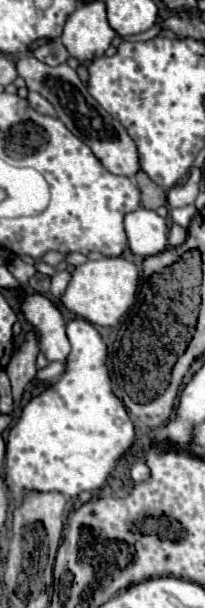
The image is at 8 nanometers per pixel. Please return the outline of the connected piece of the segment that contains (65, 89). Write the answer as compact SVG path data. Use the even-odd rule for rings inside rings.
M26 57L20 59L16 63L18 75L26 81L26 87L30 91L40 93L44 99L48 99L52 103L52 107L56 109L56 117L72 131L78 133L78 137L82 137L82 141L86 141L86 145L94 151L94 155L100 159L100 163L114 175L124 175L124 177L134 177L140 171L140 161L138 161L138 149L132 141L132 137L126 133L126 129L122 127L122 123L114 117L110 117L100 105L98 101L94 101L88 91L86 85L78 79L76 71L62 63L56 67L48 67L44 63L40 63L34 57Z

